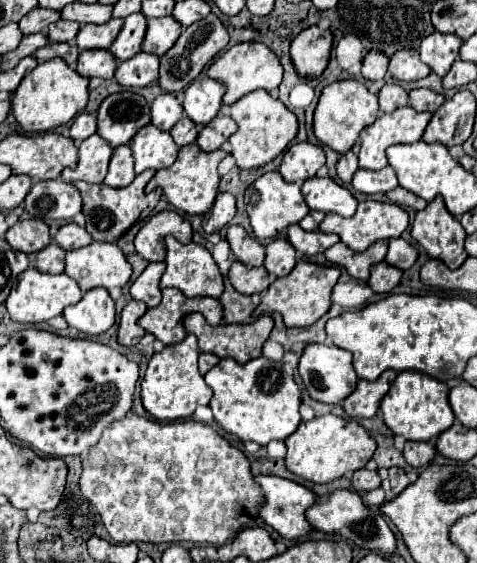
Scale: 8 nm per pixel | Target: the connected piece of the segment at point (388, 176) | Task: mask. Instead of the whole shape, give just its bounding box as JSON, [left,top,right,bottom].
[352,167,398,195]

